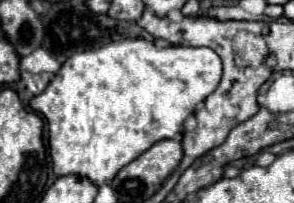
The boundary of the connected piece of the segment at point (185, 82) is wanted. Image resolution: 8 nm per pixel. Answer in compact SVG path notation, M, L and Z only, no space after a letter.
M127 38L67 58L45 92L35 96L29 104L47 120L49 154L55 176L75 174L89 178L95 186L103 186L111 182L125 164L137 158L141 152L149 150L155 142L181 134L183 120L193 114L195 106L217 88L219 80L221 58L211 48L155 48L155 44L149 40Z

